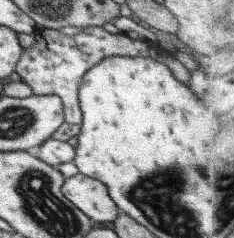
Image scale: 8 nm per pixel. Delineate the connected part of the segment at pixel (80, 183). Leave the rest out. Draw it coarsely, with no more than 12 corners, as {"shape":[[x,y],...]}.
{"shape":[[79,173],[60,192],[91,221],[119,212],[103,183]]}

